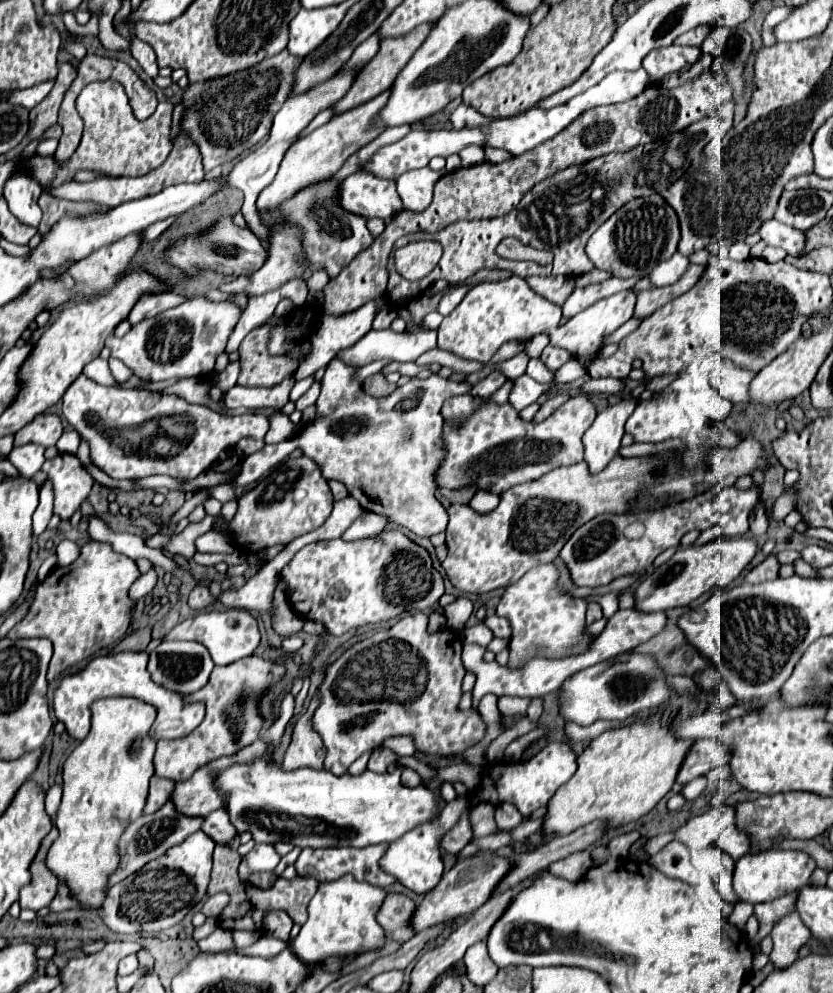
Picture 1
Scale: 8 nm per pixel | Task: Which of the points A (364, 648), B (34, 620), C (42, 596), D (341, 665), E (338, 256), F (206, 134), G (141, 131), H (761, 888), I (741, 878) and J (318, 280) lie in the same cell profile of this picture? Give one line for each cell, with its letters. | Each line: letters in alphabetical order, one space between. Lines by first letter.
A D
B C
E
F
G
H I
J

